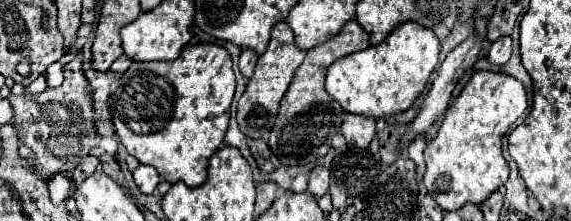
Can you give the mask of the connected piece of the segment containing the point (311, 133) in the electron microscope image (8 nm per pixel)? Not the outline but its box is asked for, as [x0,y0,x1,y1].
[269,19,369,165]

